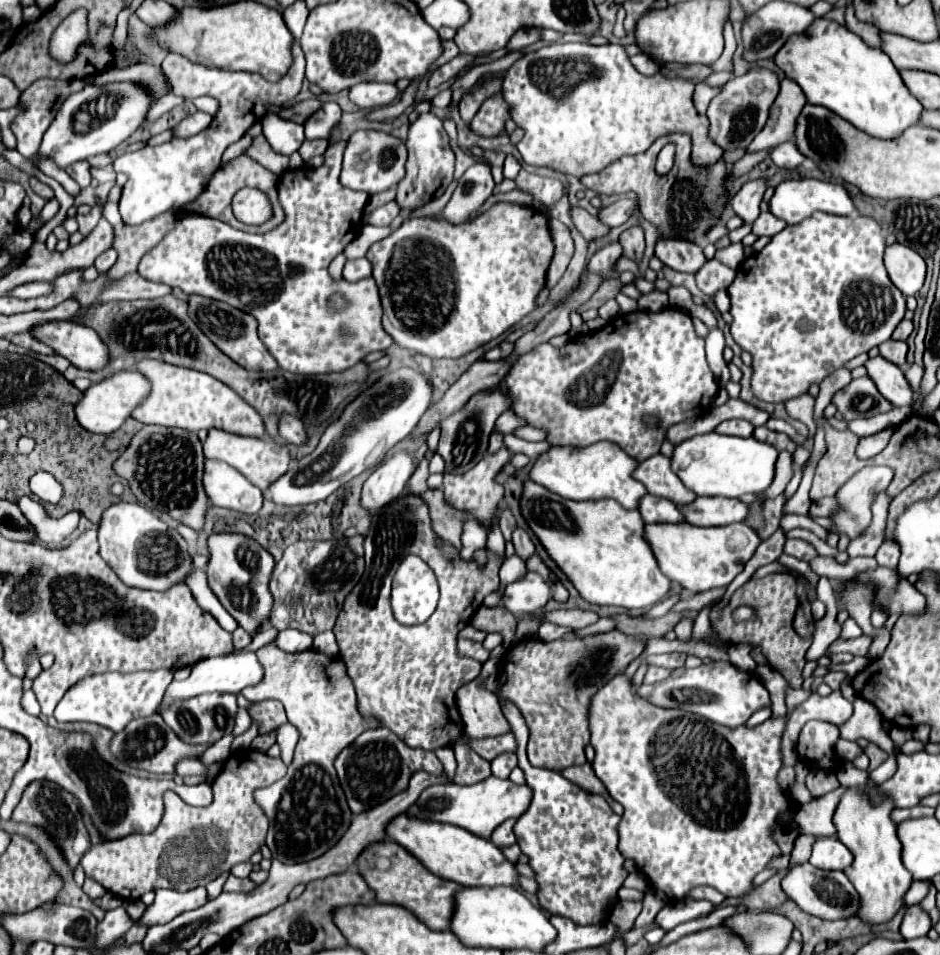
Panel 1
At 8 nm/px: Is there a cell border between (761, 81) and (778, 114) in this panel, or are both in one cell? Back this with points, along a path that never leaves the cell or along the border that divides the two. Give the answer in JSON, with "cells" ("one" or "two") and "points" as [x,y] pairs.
{"cells":"two","points":[[746,150],[757,136],[757,133],[765,126],[769,109],[779,94],[780,82]]}

